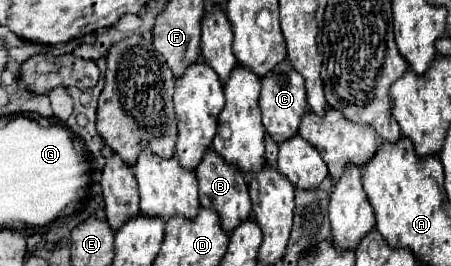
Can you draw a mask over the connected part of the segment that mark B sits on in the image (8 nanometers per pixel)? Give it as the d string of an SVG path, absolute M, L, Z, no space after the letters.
M207 149L201 163L195 169L197 181L199 181L199 201L203 207L213 207L221 217L221 227L225 233L231 233L243 219L251 215L251 199L247 191L247 183L241 175L241 171L235 165L229 165L221 155L217 155L213 149Z

